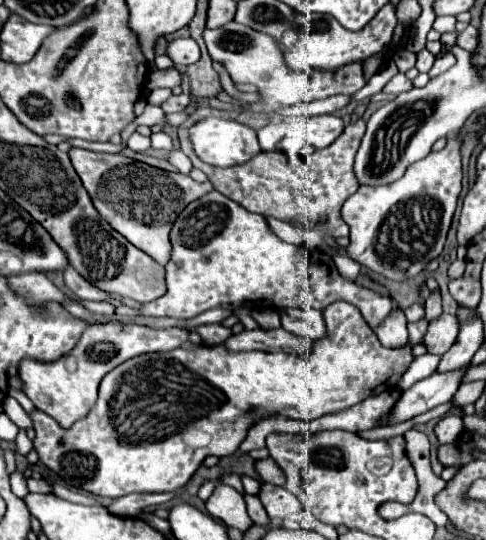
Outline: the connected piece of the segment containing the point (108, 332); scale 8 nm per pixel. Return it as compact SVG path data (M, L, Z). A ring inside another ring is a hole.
M99 324L99 326L87 328L83 332L83 338L77 342L75 350L71 350L71 354L65 354L57 362L47 362L47 364L31 362L31 360L21 362L19 376L25 386L23 390L29 396L29 400L35 404L35 408L55 418L63 428L69 428L77 420L85 418L87 412L95 406L99 382L115 366L139 354L175 350L187 340L189 340L189 332L183 328L157 330L157 328L135 326L135 324L125 324L125 326L123 324Z

